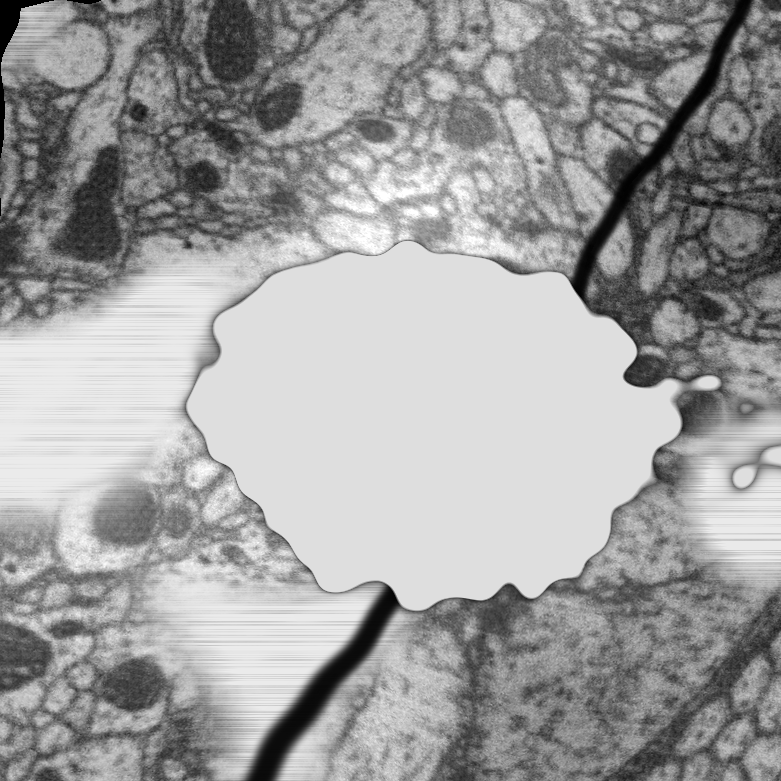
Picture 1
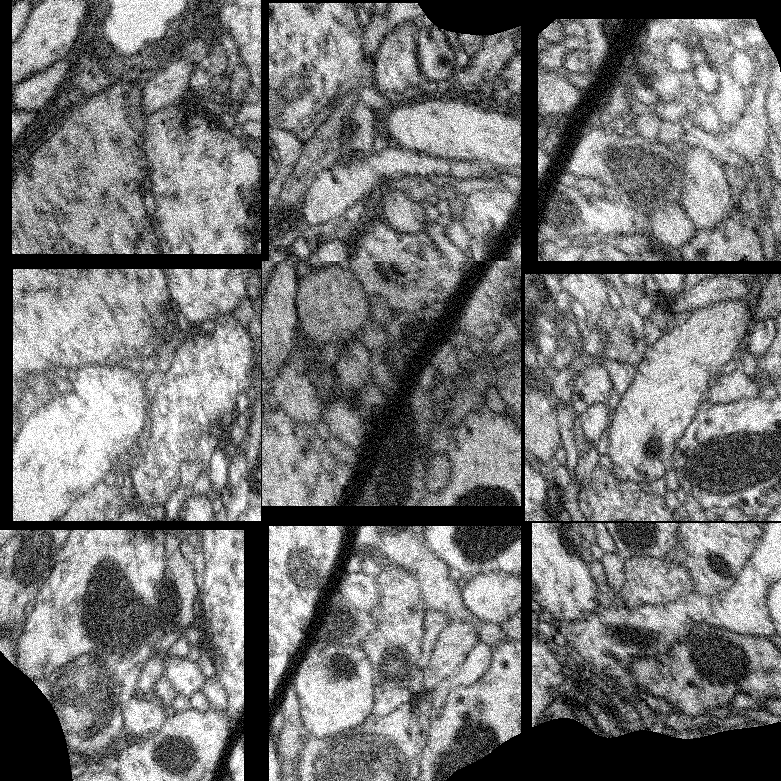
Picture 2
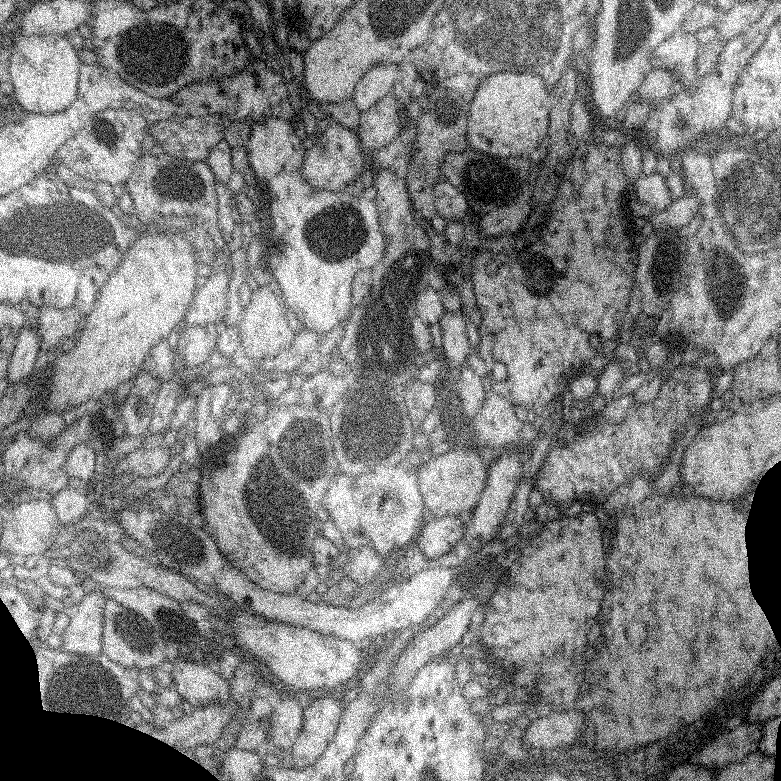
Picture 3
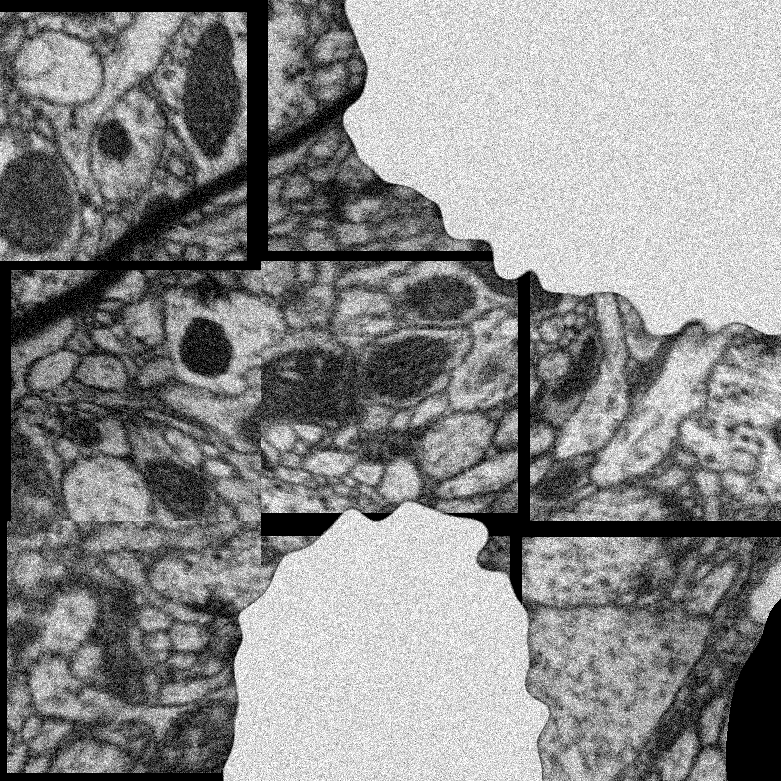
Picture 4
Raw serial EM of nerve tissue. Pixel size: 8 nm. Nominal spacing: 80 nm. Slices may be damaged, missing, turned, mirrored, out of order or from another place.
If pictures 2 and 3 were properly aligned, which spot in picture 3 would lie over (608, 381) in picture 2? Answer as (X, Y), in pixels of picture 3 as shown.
(173, 352)

